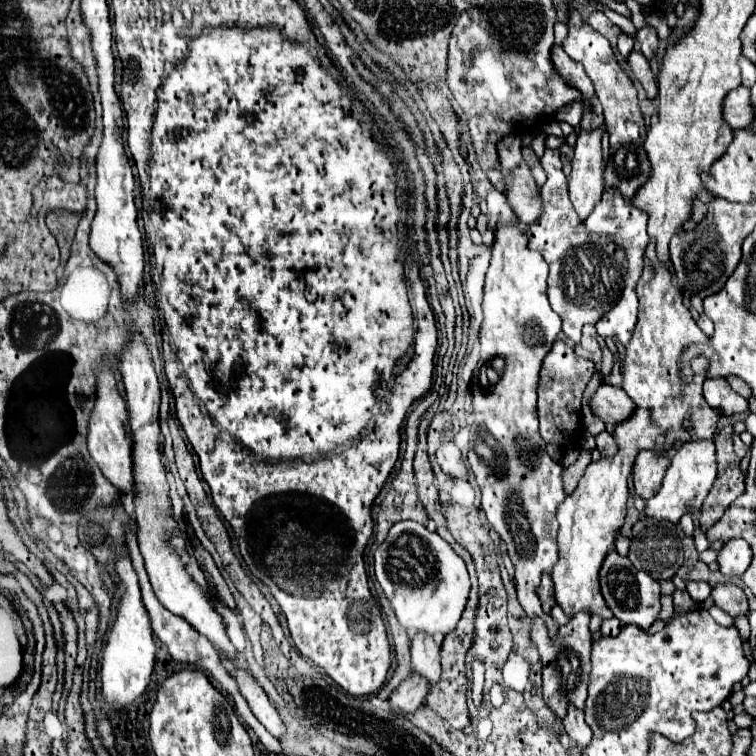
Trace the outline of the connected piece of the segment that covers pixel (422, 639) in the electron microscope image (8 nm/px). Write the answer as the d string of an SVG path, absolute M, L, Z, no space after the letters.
M416 633L412 637L412 667L424 675L430 685L440 679L440 649L428 633Z

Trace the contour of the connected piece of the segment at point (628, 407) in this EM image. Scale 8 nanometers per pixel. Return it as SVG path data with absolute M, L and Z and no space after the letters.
M608 383L598 387L592 399L592 407L594 413L604 423L612 423L612 425L618 425L618 421L626 421L626 417L630 417L630 413L634 411L634 403L626 395L626 391L620 387L612 387Z

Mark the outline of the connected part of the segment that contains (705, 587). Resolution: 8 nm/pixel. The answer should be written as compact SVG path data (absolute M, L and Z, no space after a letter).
M690 581L688 587L686 587L686 591L690 593L690 597L692 597L696 603L702 603L702 601L710 595L712 587L710 587L708 583L704 583L704 581Z

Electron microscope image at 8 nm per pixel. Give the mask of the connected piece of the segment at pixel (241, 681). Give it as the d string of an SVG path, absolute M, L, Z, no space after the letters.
M230 669L230 673L236 677L242 695L246 697L250 709L254 711L254 715L258 717L258 721L278 739L282 739L286 735L286 727L282 723L282 719L278 717L276 709L272 707L272 703L268 701L264 689L256 683L256 679L248 673L248 671L240 671L240 669Z

